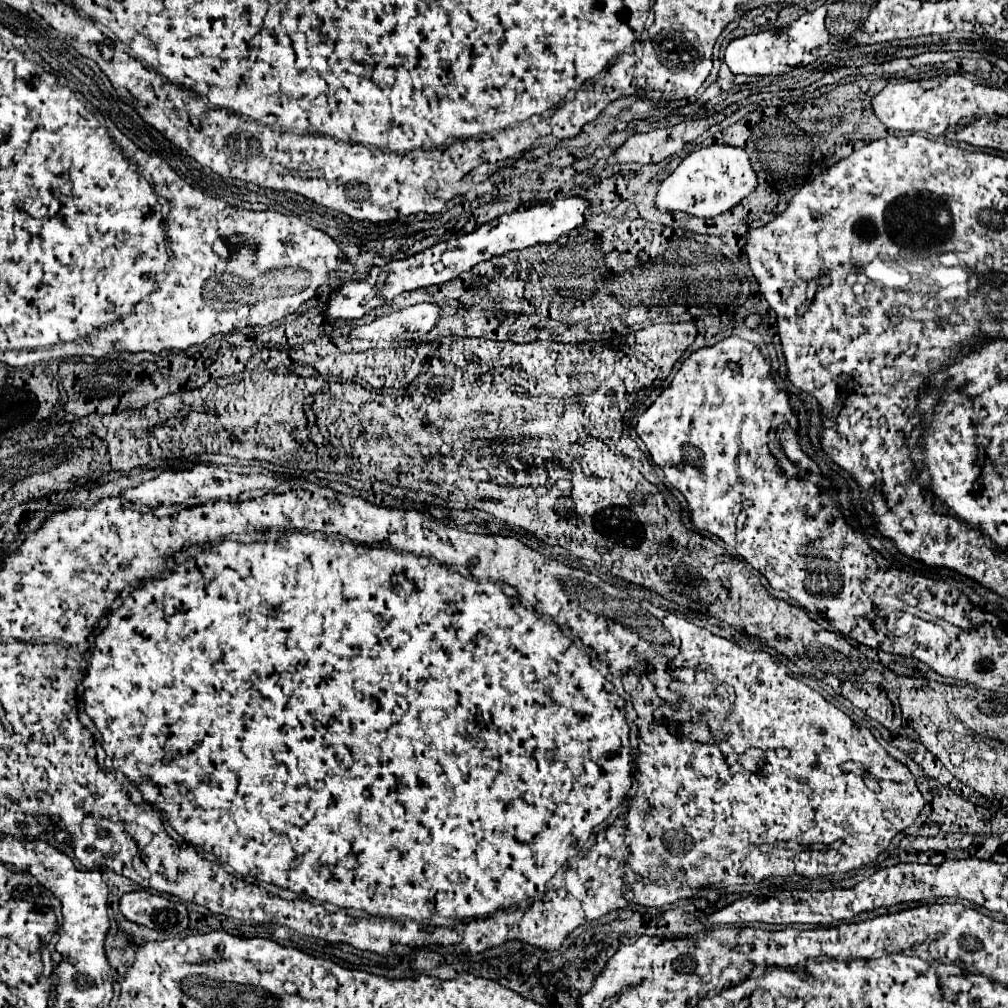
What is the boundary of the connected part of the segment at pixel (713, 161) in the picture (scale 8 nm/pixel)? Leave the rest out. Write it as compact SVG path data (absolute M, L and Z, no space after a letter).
M711 145L689 153L681 165L659 185L657 207L663 211L683 211L697 217L715 217L737 207L757 189L757 171L741 147Z

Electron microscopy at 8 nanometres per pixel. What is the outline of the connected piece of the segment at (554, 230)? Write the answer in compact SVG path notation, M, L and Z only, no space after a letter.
M565 197L565 199L547 201L543 205L519 207L517 211L513 211L509 215L501 215L501 217L481 225L477 231L473 231L469 235L437 243L437 245L433 245L433 247L409 257L409 259L391 261L383 267L373 267L369 271L369 279L363 279L359 283L345 283L339 291L331 293L324 312L325 319L329 319L329 321L359 319L367 311L371 311L373 307L385 305L405 291L413 291L419 287L429 287L429 285L439 285L439 283L451 281L459 273L469 271L477 263L487 261L495 255L503 255L503 253L513 251L513 249L525 249L525 247L535 245L535 243L553 243L561 235L583 225L587 221L585 211L589 207L591 207L591 203L585 197Z

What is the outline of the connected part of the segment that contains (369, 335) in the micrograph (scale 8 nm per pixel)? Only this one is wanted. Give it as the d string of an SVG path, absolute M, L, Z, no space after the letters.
M419 303L401 309L399 313L389 313L379 317L368 325L351 329L349 339L366 339L378 341L380 339L411 339L424 338L424 336L437 325L439 317L443 315L441 305L437 303Z

